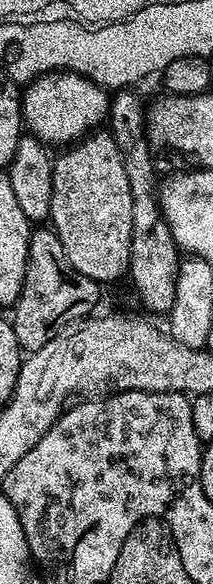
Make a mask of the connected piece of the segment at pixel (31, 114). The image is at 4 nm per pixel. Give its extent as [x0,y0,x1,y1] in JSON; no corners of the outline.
[22,71,109,149]

